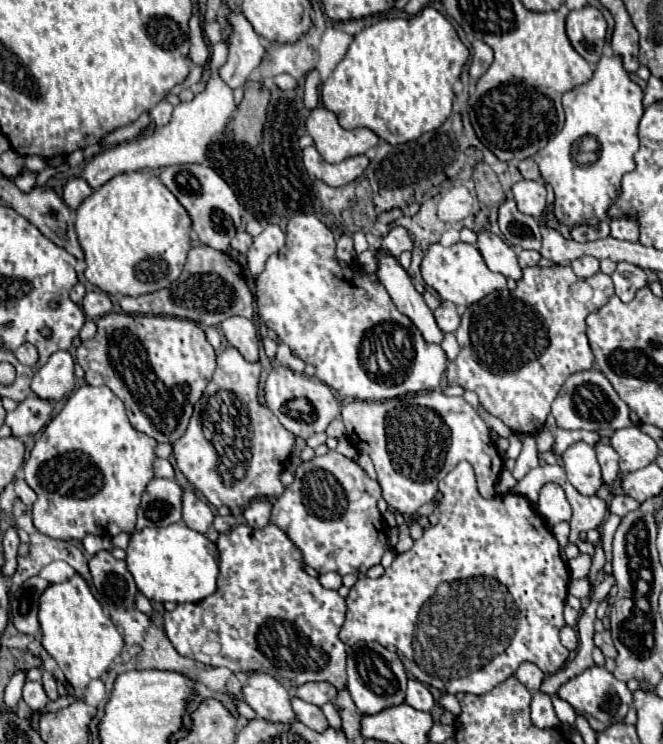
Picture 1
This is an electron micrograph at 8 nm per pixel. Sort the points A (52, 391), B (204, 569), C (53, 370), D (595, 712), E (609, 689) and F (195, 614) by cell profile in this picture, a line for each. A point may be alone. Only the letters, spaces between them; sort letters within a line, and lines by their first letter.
A C
B
D E
F

